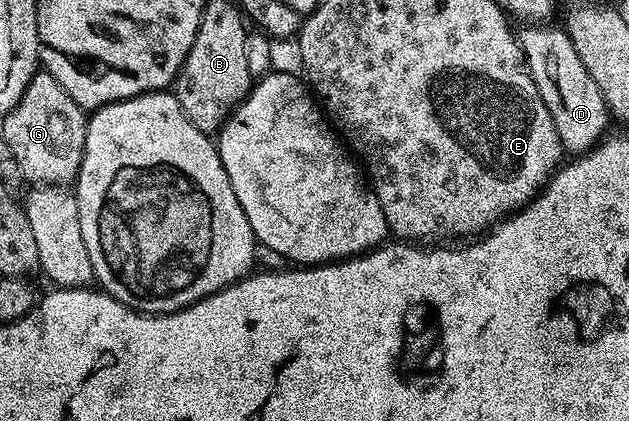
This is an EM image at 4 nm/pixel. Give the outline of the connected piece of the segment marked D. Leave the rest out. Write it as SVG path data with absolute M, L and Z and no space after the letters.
M552 25L525 26L528 28L518 35L520 48L524 50L534 85L538 85L542 101L546 101L546 109L550 109L554 129L558 129L565 152L573 156L583 155L592 150L609 130L608 106L602 93L598 93L598 85L594 85L594 77L590 77L586 65L582 65L582 57L578 57L578 49L574 49L567 31L559 26L548 26Z

